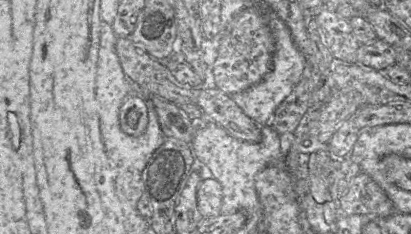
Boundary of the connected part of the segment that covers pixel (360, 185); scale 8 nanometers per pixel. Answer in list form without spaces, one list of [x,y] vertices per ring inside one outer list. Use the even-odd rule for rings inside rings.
[[[359,173],[338,202],[339,215],[371,215],[386,218],[395,208],[383,189],[367,174]]]

